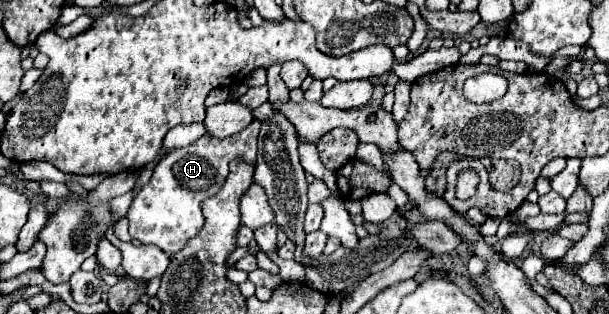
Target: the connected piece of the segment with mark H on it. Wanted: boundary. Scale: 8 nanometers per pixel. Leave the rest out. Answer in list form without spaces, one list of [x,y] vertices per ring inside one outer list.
[[[254,120],[246,130],[234,136],[214,138],[210,134],[204,134],[190,146],[170,152],[162,162],[158,162],[150,182],[138,192],[126,214],[126,218],[130,220],[130,236],[140,240],[142,244],[156,244],[166,254],[174,254],[178,248],[182,248],[192,236],[202,230],[206,218],[200,212],[200,204],[224,186],[228,164],[240,158],[248,166],[256,166],[258,132],[260,122]]]

